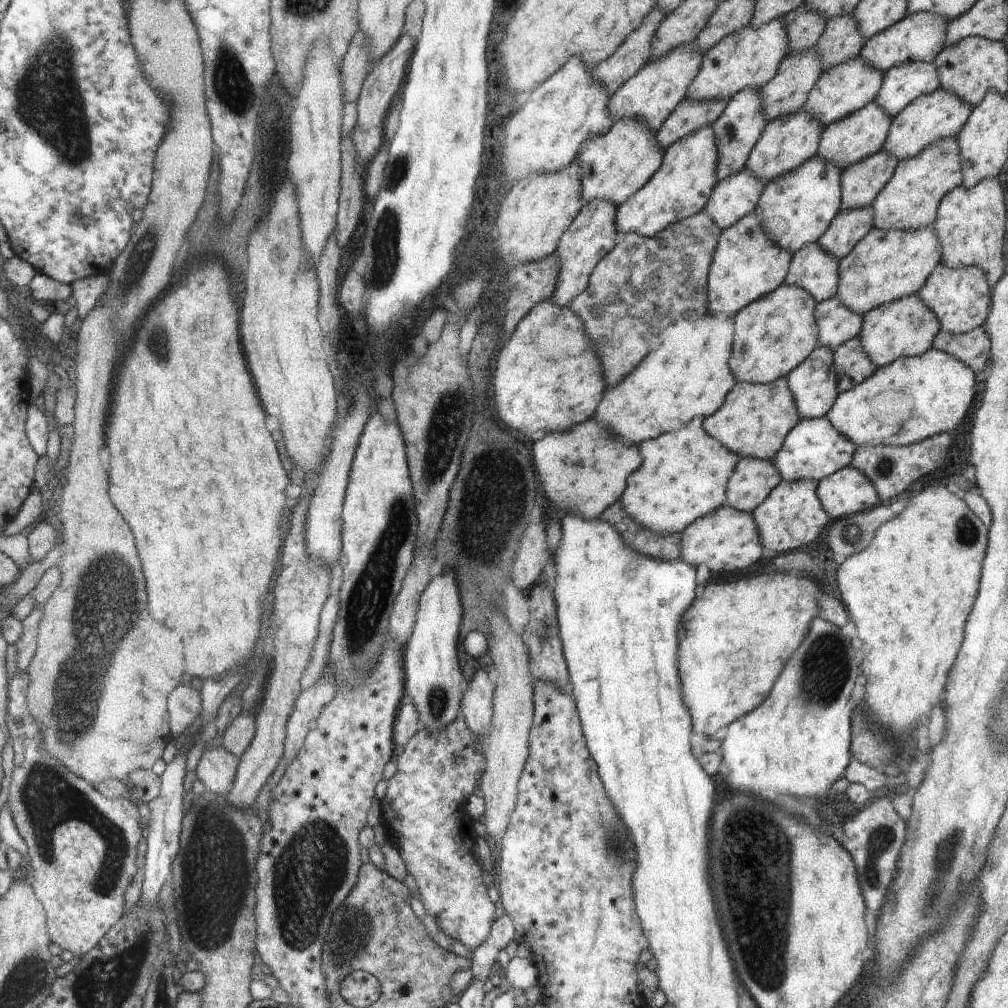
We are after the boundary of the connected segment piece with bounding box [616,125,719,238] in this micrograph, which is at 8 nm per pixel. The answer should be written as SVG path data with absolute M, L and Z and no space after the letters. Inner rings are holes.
M712 125L684 135L664 150L662 168L634 196L618 206L620 235L638 233L654 237L668 226L702 212L718 184L718 147Z

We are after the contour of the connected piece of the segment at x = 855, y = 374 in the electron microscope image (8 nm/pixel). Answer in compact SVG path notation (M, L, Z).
M859 334L834 350L834 365L840 393L862 384L878 370L863 349Z

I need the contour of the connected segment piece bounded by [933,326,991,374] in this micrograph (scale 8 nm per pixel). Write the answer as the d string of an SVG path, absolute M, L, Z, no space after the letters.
M981 326L958 334L940 330L933 347L955 355L963 363L967 363L977 374L983 370L984 364L991 354L991 340Z

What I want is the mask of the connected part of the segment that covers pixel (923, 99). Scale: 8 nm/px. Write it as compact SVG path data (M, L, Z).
M940 87L933 93L915 98L892 119L890 132L883 149L899 161L907 160L920 154L928 145L934 145L936 141L958 137L960 129L967 124L972 112L971 104Z

